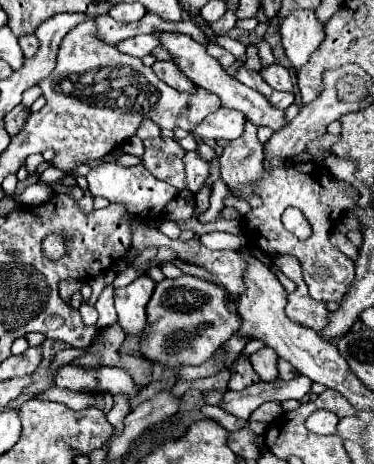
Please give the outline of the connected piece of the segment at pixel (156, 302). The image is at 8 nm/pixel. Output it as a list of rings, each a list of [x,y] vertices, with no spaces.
[[[187,274],[179,278],[163,278],[155,284],[145,308],[147,326],[139,338],[141,354],[163,366],[203,364],[241,326],[241,320],[227,310],[227,298],[229,292],[213,282],[205,282]]]

